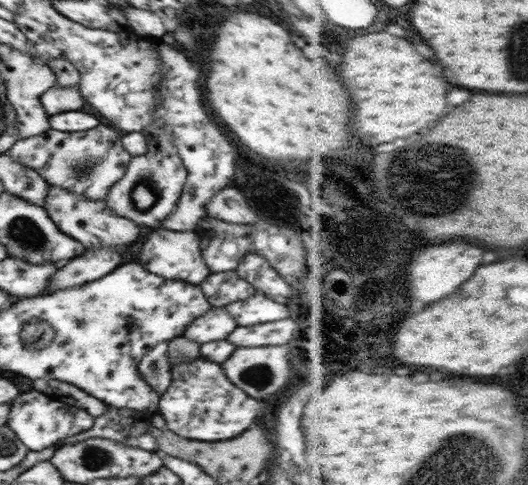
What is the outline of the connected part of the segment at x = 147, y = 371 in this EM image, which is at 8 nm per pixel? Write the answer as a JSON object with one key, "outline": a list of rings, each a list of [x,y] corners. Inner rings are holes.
{"outline":[[[169,341],[157,344],[138,364],[138,371],[145,381],[158,394],[164,394],[171,383],[171,367],[168,363],[167,348]]]}

